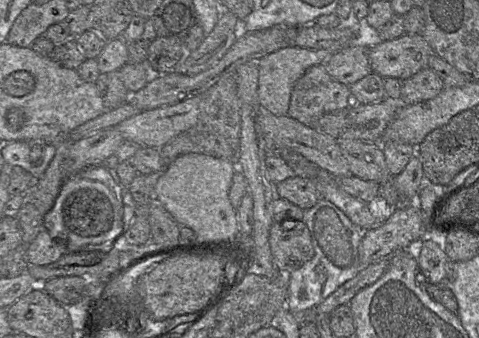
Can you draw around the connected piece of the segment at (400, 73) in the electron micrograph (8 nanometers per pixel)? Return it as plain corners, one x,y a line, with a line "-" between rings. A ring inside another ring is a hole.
404,34
371,47
369,60
372,72
383,78
405,80
427,68
433,54
432,48
422,35

